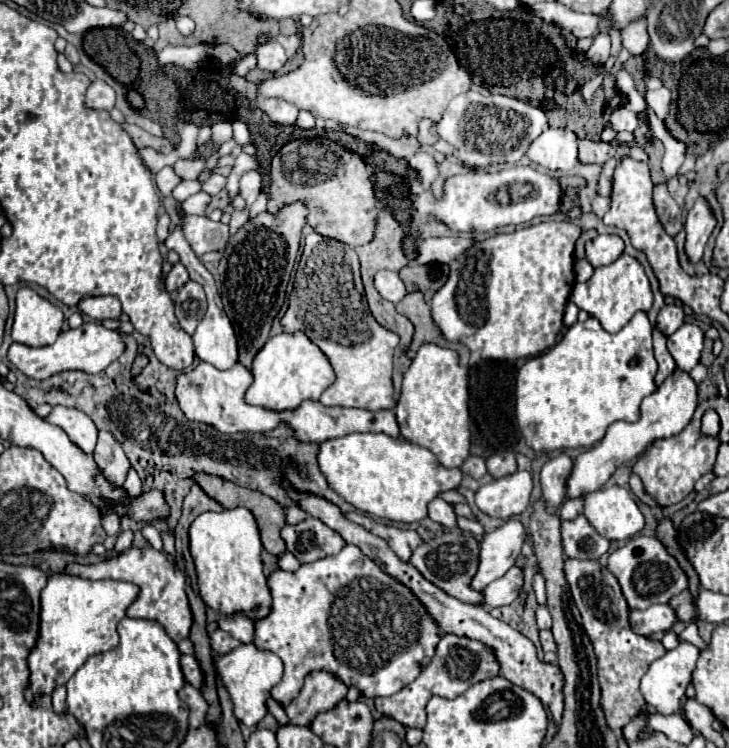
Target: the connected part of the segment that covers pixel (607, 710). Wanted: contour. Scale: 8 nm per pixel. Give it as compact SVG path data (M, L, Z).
M566 559L564 563L566 581L570 585L574 603L582 615L582 625L586 635L592 641L598 665L598 681L602 689L600 707L604 711L606 723L610 729L622 729L630 723L630 719L646 719L646 701L638 689L638 681L646 673L650 661L664 655L664 647L660 641L652 641L650 637L636 635L630 625L630 607L624 597L614 597L610 601L608 587L602 587L602 571L598 561L578 561Z

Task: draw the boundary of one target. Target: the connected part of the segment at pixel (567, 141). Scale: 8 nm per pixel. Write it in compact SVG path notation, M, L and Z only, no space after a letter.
M546 127L530 143L526 157L550 171L570 171L578 165L578 137L570 129Z

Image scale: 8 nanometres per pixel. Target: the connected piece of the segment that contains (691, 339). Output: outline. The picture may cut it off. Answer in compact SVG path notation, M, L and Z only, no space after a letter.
M684 323L674 335L668 337L668 351L674 357L676 367L686 373L690 373L694 365L698 365L702 347L704 347L704 333L694 323Z

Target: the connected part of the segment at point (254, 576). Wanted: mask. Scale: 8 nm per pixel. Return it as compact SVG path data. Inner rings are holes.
M236 507L236 509L224 509L222 513L202 513L196 517L196 521L190 527L190 553L198 571L198 585L200 585L200 597L202 601L220 613L222 617L236 617L236 615L246 615L252 621L264 619L270 615L270 605L272 605L272 595L268 587L268 579L262 571L262 543L258 535L258 525L250 511L246 507Z

